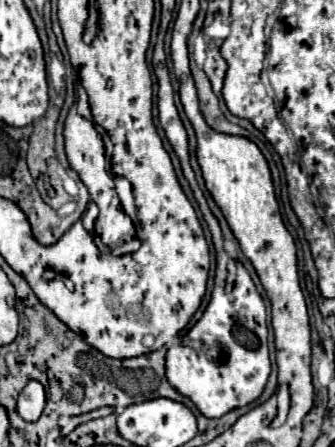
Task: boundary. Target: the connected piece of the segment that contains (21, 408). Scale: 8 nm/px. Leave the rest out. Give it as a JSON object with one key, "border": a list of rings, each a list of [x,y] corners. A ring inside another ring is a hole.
{"border":[[[31,380],[18,397],[18,413],[24,421],[38,421],[46,407],[46,391],[37,380]]]}

